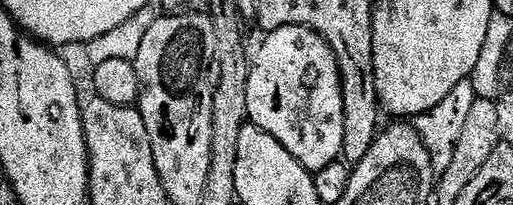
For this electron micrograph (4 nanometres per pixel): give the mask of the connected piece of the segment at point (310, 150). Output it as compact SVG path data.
M284 26L264 37L265 43L249 67L248 121L275 136L305 170L323 170L342 157L345 109L337 57L308 26Z

